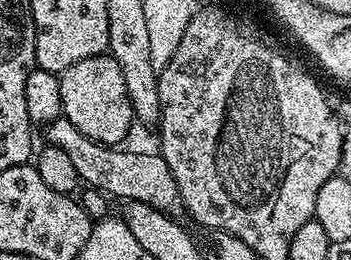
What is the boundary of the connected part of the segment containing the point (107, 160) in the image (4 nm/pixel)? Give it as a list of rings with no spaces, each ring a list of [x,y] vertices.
[[[57,117],[52,124],[45,126],[45,140],[51,145],[60,147],[60,151],[64,151],[69,159],[72,159],[72,164],[76,166],[76,175],[79,182],[83,186],[98,189],[99,192],[111,197],[122,197],[123,202],[139,201],[140,203],[148,203],[152,207],[163,211],[173,210],[173,205],[179,204],[178,188],[172,179],[172,171],[168,171],[168,163],[164,163],[161,152],[154,153],[133,153],[127,147],[111,147],[109,145],[101,145],[99,141],[93,141],[84,136],[80,131],[76,131],[76,127],[72,127],[72,123],[67,117]]]

